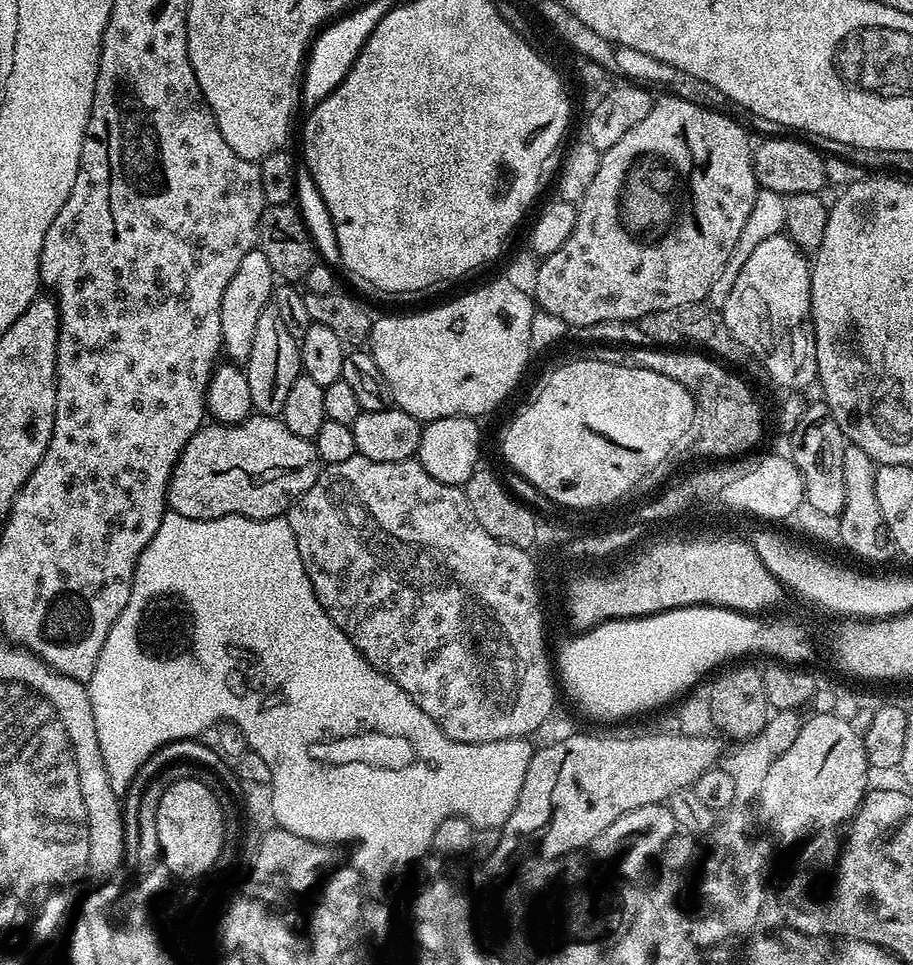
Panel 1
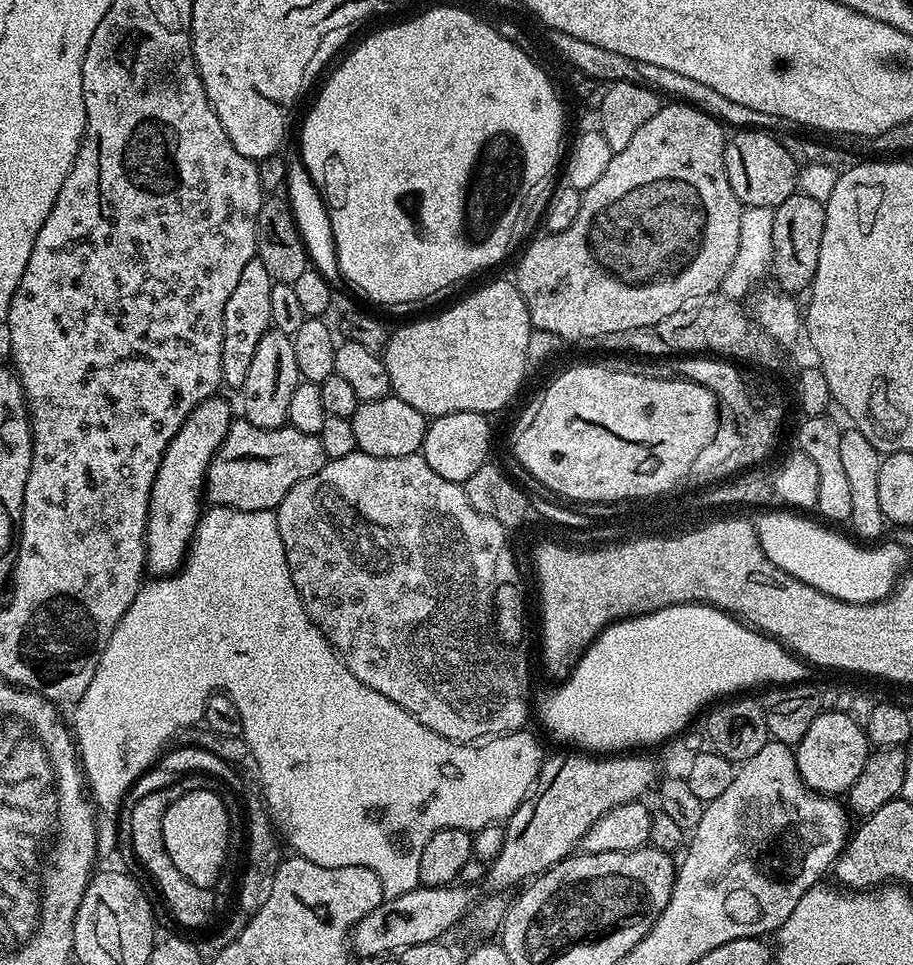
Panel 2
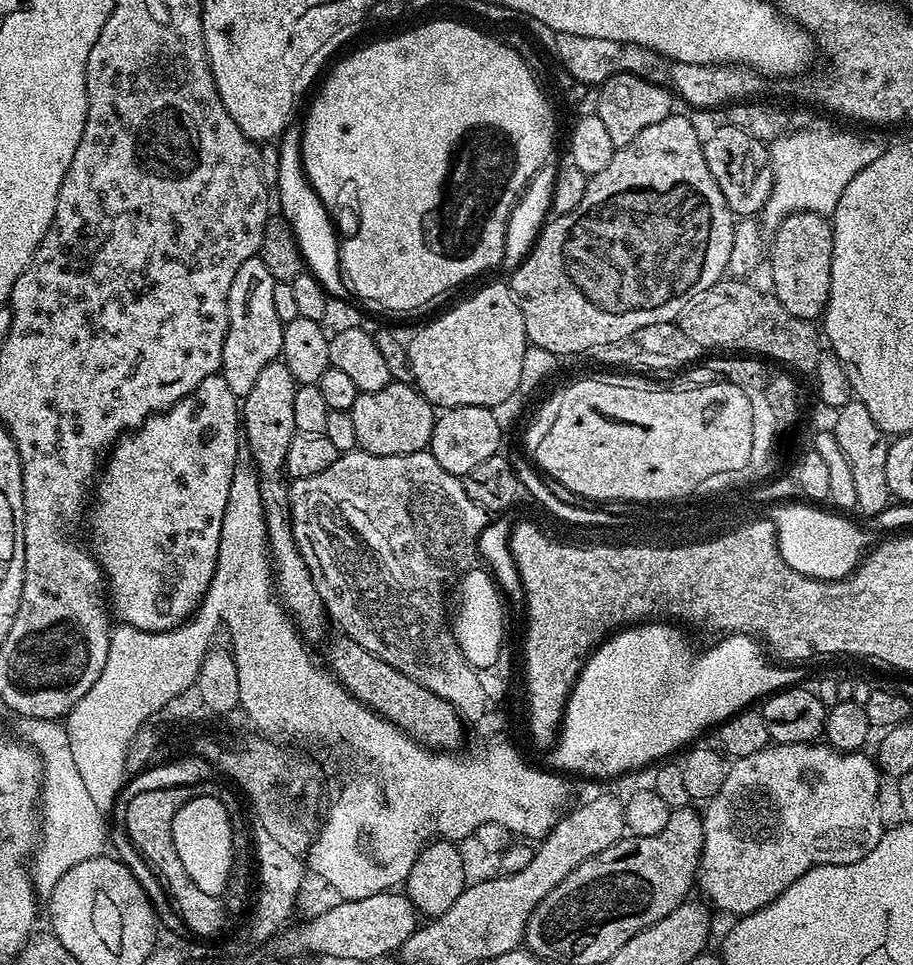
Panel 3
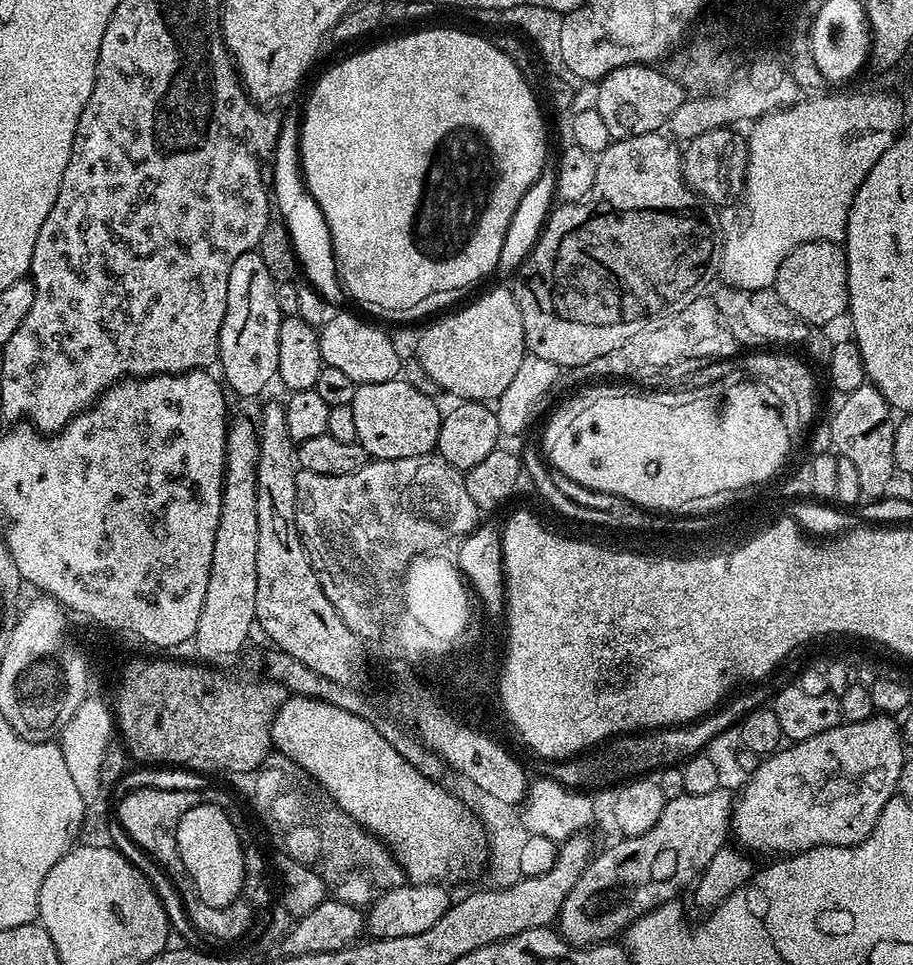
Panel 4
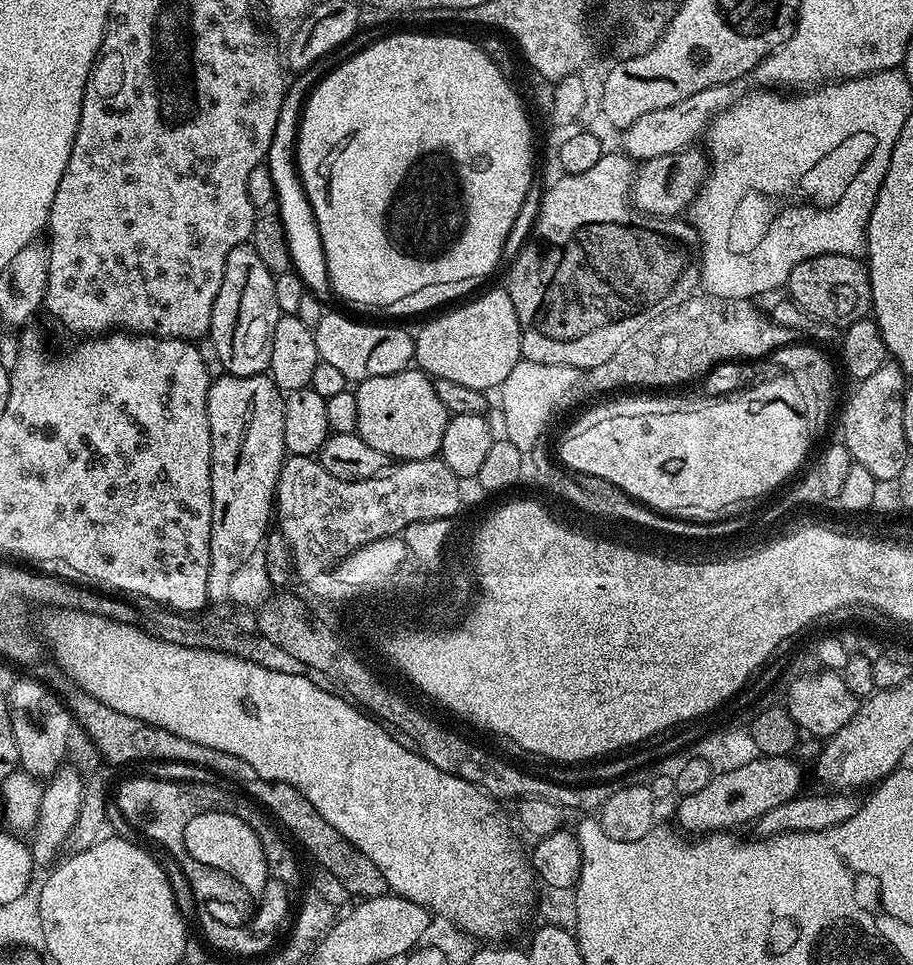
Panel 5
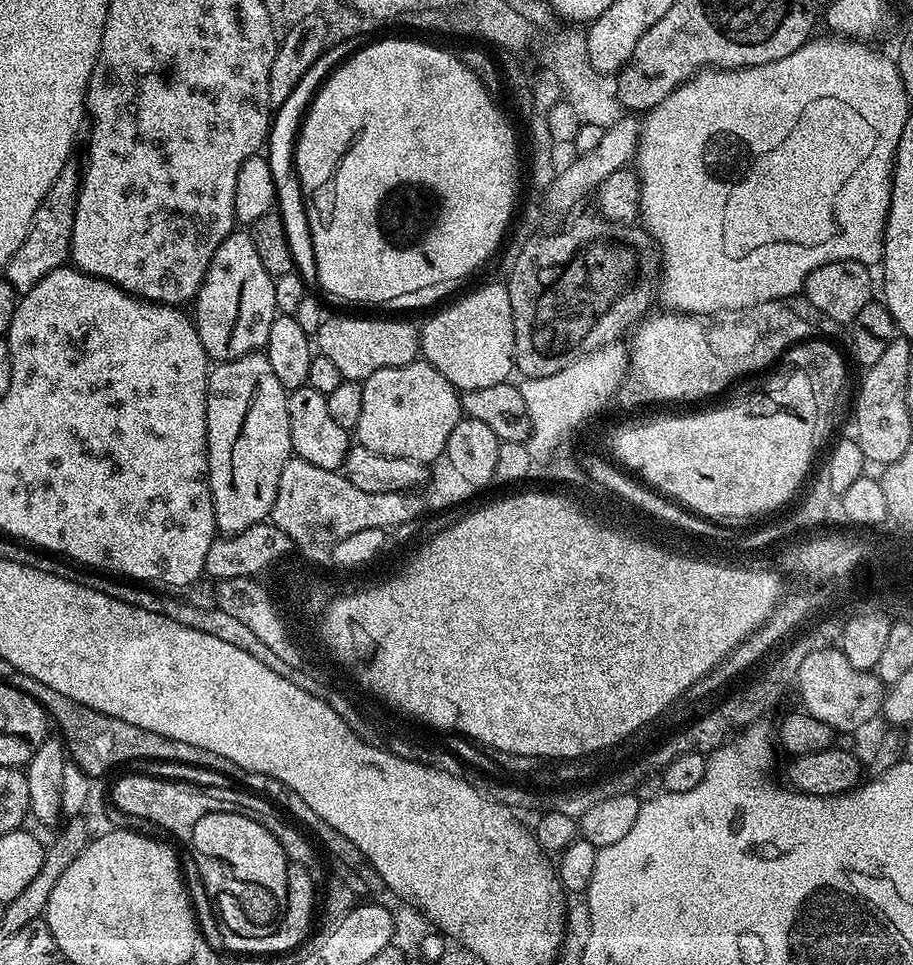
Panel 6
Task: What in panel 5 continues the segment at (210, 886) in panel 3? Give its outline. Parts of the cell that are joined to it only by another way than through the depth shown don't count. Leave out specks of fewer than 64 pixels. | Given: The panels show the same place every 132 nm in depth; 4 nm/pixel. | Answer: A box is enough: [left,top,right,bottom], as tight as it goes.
[186,812,269,892]

